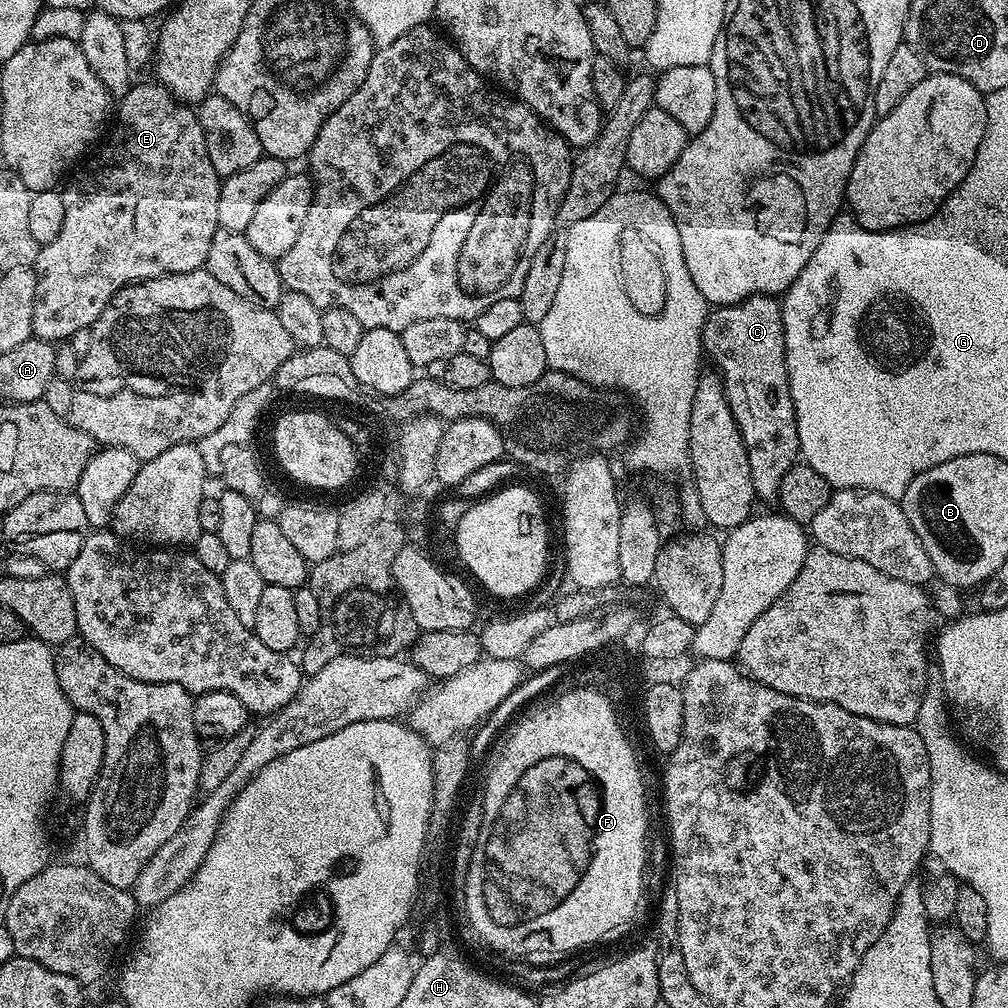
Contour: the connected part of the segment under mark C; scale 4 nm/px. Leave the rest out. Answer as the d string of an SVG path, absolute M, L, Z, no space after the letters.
M751 296L741 304L716 306L707 313L704 322L702 348L713 360L715 367L724 381L726 398L730 402L730 410L740 427L740 433L746 446L746 454L750 458L750 478L754 482L757 501L775 501L780 495L782 478L786 478L786 470L797 463L800 456L800 439L798 438L798 422L794 402L790 394L788 367L786 366L786 350L784 349L784 310L781 301L775 296Z

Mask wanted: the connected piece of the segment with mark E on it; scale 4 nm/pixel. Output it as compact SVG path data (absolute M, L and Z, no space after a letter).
M133 83L125 96L119 97L120 125L116 128L116 141L109 148L104 148L84 168L84 173L69 186L63 189L62 195L66 206L66 222L62 222L62 230L58 230L58 238L54 242L43 245L36 259L36 301L34 302L34 322L32 335L35 339L49 342L67 341L74 333L83 328L91 328L93 322L113 303L117 292L145 280L153 280L159 276L169 276L175 272L192 272L195 268L204 268L206 254L210 254L210 238L214 238L218 222L218 194L220 193L220 177L210 166L210 158L206 154L206 142L202 134L200 117L183 100L171 96L164 85Z

